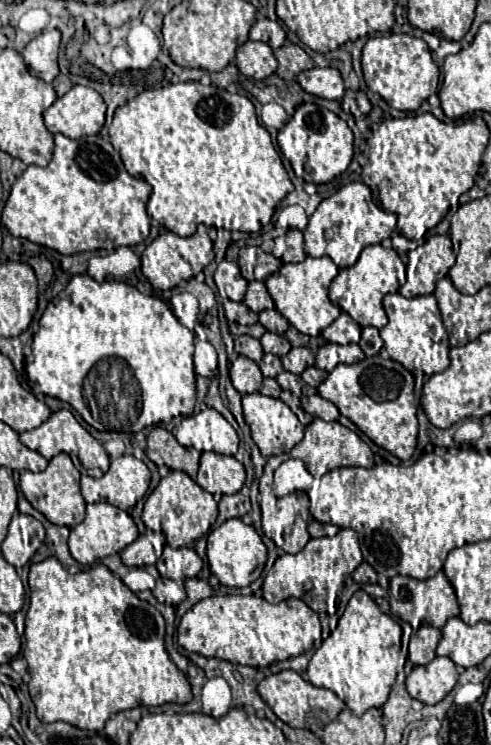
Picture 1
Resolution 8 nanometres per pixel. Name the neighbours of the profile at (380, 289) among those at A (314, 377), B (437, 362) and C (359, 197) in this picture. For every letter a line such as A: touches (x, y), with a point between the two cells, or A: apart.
A: apart
B: touches (384, 309)
C: touches (359, 256)

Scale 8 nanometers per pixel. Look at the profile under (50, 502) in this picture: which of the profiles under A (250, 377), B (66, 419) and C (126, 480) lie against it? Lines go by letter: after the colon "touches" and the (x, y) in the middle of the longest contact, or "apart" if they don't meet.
A: apart
B: touches (70, 458)
C: touches (80, 490)

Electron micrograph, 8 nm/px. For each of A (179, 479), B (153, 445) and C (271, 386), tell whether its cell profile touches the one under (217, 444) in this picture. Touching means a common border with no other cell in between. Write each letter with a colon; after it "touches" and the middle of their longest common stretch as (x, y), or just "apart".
A: apart
B: touches (184, 445)
C: apart

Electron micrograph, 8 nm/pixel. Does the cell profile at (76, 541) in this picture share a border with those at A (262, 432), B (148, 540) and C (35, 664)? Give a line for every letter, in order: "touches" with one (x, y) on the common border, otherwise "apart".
A: apart
B: touches (130, 543)
C: touches (89, 565)

